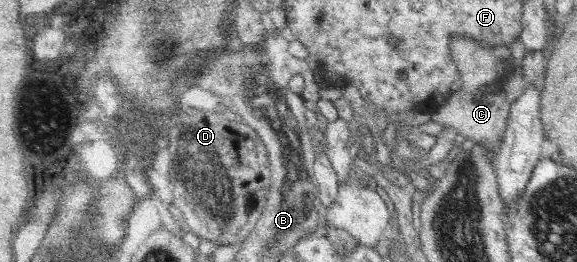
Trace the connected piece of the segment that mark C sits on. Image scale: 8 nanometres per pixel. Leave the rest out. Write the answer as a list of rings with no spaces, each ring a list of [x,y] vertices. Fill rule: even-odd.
[[[453,38],[451,58],[455,60],[455,64],[459,68],[463,84],[429,118],[443,124],[446,128],[455,129],[466,138],[487,147],[487,151],[491,151],[491,160],[494,160],[500,149],[510,106],[525,88],[523,78],[521,78],[521,60],[513,58],[509,48],[503,48],[503,46],[483,48],[483,44],[475,44],[469,38]],[[507,54],[509,54],[509,66],[511,66],[511,80],[509,80],[509,70],[505,64]],[[493,60],[495,62],[499,60],[499,70],[497,70],[497,66],[491,66],[491,64],[495,64]],[[503,66],[505,66],[505,70],[503,70]]]

